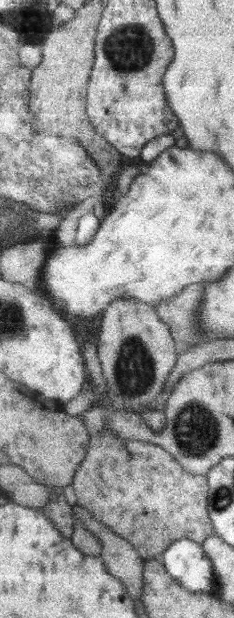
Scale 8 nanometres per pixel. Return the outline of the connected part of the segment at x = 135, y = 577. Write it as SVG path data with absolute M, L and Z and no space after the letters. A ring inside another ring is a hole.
M76 504L72 511L75 518L101 543L100 557L105 562L108 572L122 580L133 599L140 599L143 602L145 564L144 558L138 554L135 546L129 540L112 532L111 528L101 523L83 506Z

